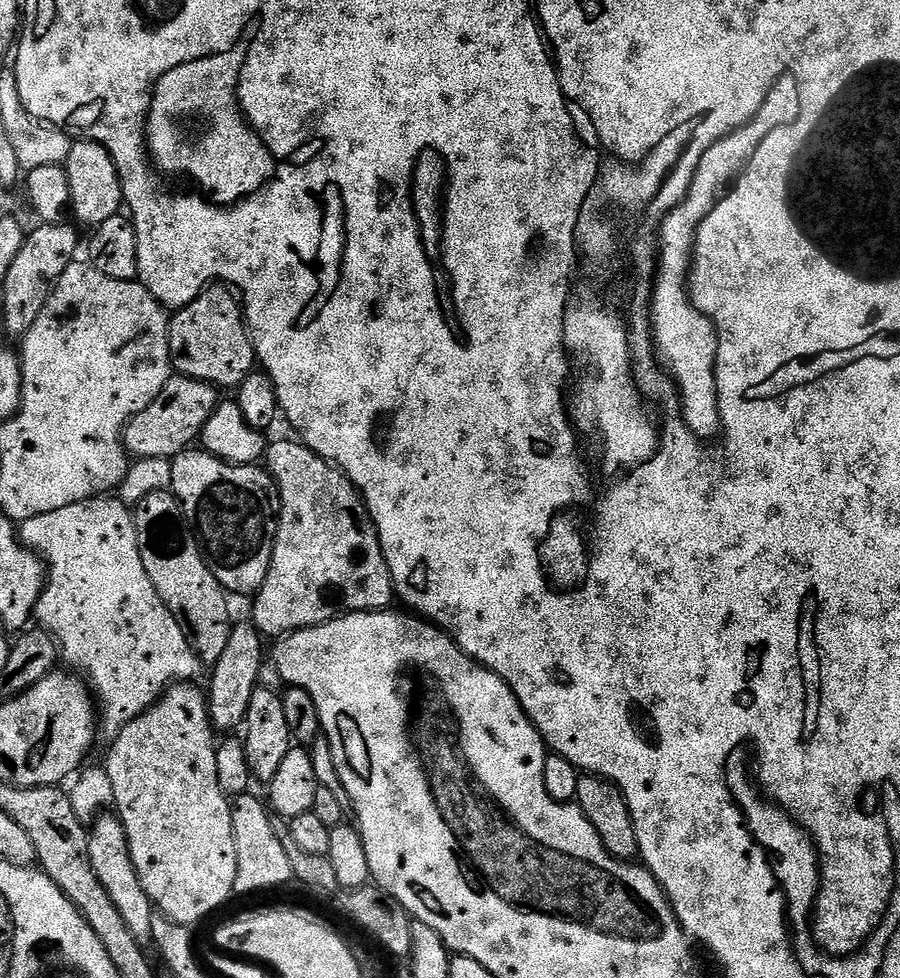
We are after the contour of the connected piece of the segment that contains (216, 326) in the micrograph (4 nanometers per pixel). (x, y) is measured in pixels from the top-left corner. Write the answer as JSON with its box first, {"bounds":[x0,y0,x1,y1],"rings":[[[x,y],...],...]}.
{"bounds":[168,286,258,390],"rings":[[[224,286],[205,287],[200,295],[183,305],[169,319],[168,345],[170,346],[172,367],[179,375],[201,380],[217,390],[239,388],[240,383],[252,373],[258,364],[256,351],[252,349],[252,339],[248,336],[248,325],[244,322],[244,310],[241,301]]]}

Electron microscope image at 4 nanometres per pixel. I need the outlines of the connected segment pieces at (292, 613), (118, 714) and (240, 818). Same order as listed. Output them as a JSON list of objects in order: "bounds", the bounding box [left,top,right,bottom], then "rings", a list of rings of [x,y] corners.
[{"bounds":[251,439,394,638],"rings":[[[291,439],[276,440],[273,444],[271,441],[266,448],[266,471],[272,476],[280,495],[280,525],[276,531],[266,582],[262,582],[251,601],[251,623],[264,638],[283,638],[302,628],[317,628],[319,624],[349,612],[388,610],[393,607],[394,601],[392,575],[382,554],[372,515],[368,513],[360,493],[346,482],[343,475],[320,476],[320,457],[299,439]]]},{"bounds":[18,498,202,734],"rings":[[[116,498],[62,506],[62,510],[50,510],[50,514],[25,520],[18,528],[21,545],[35,552],[46,569],[44,589],[36,603],[35,623],[55,640],[63,662],[69,664],[65,665],[81,677],[88,676],[87,683],[98,705],[99,723],[109,734],[120,732],[134,718],[153,708],[173,684],[195,681],[202,671],[200,659],[186,642],[186,634],[182,634],[182,626],[174,622],[174,614],[166,610],[158,590],[154,590],[154,582],[150,582],[150,574],[146,574],[146,566],[142,566],[133,513],[122,501],[112,499]]]},{"bounds":[231,794,293,897],"rings":[[[253,794],[237,796],[231,801],[232,829],[234,830],[234,850],[236,851],[236,877],[234,878],[233,893],[237,897],[248,896],[251,892],[264,892],[267,888],[280,888],[287,880],[293,879],[290,858],[286,858],[286,850],[276,833],[273,813],[263,799]]]}]

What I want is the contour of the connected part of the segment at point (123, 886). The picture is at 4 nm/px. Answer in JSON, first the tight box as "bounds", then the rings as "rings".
{"bounds":[88,814,154,945],"rings":[[[101,814],[90,824],[88,857],[90,866],[94,866],[94,874],[102,886],[102,890],[108,895],[110,902],[114,902],[118,914],[122,914],[122,922],[126,922],[126,926],[130,926],[130,934],[140,945],[151,945],[151,918],[154,909],[150,898],[142,890],[138,870],[134,870],[134,862],[130,858],[130,842],[126,838],[126,830],[122,826],[119,816]]]}

